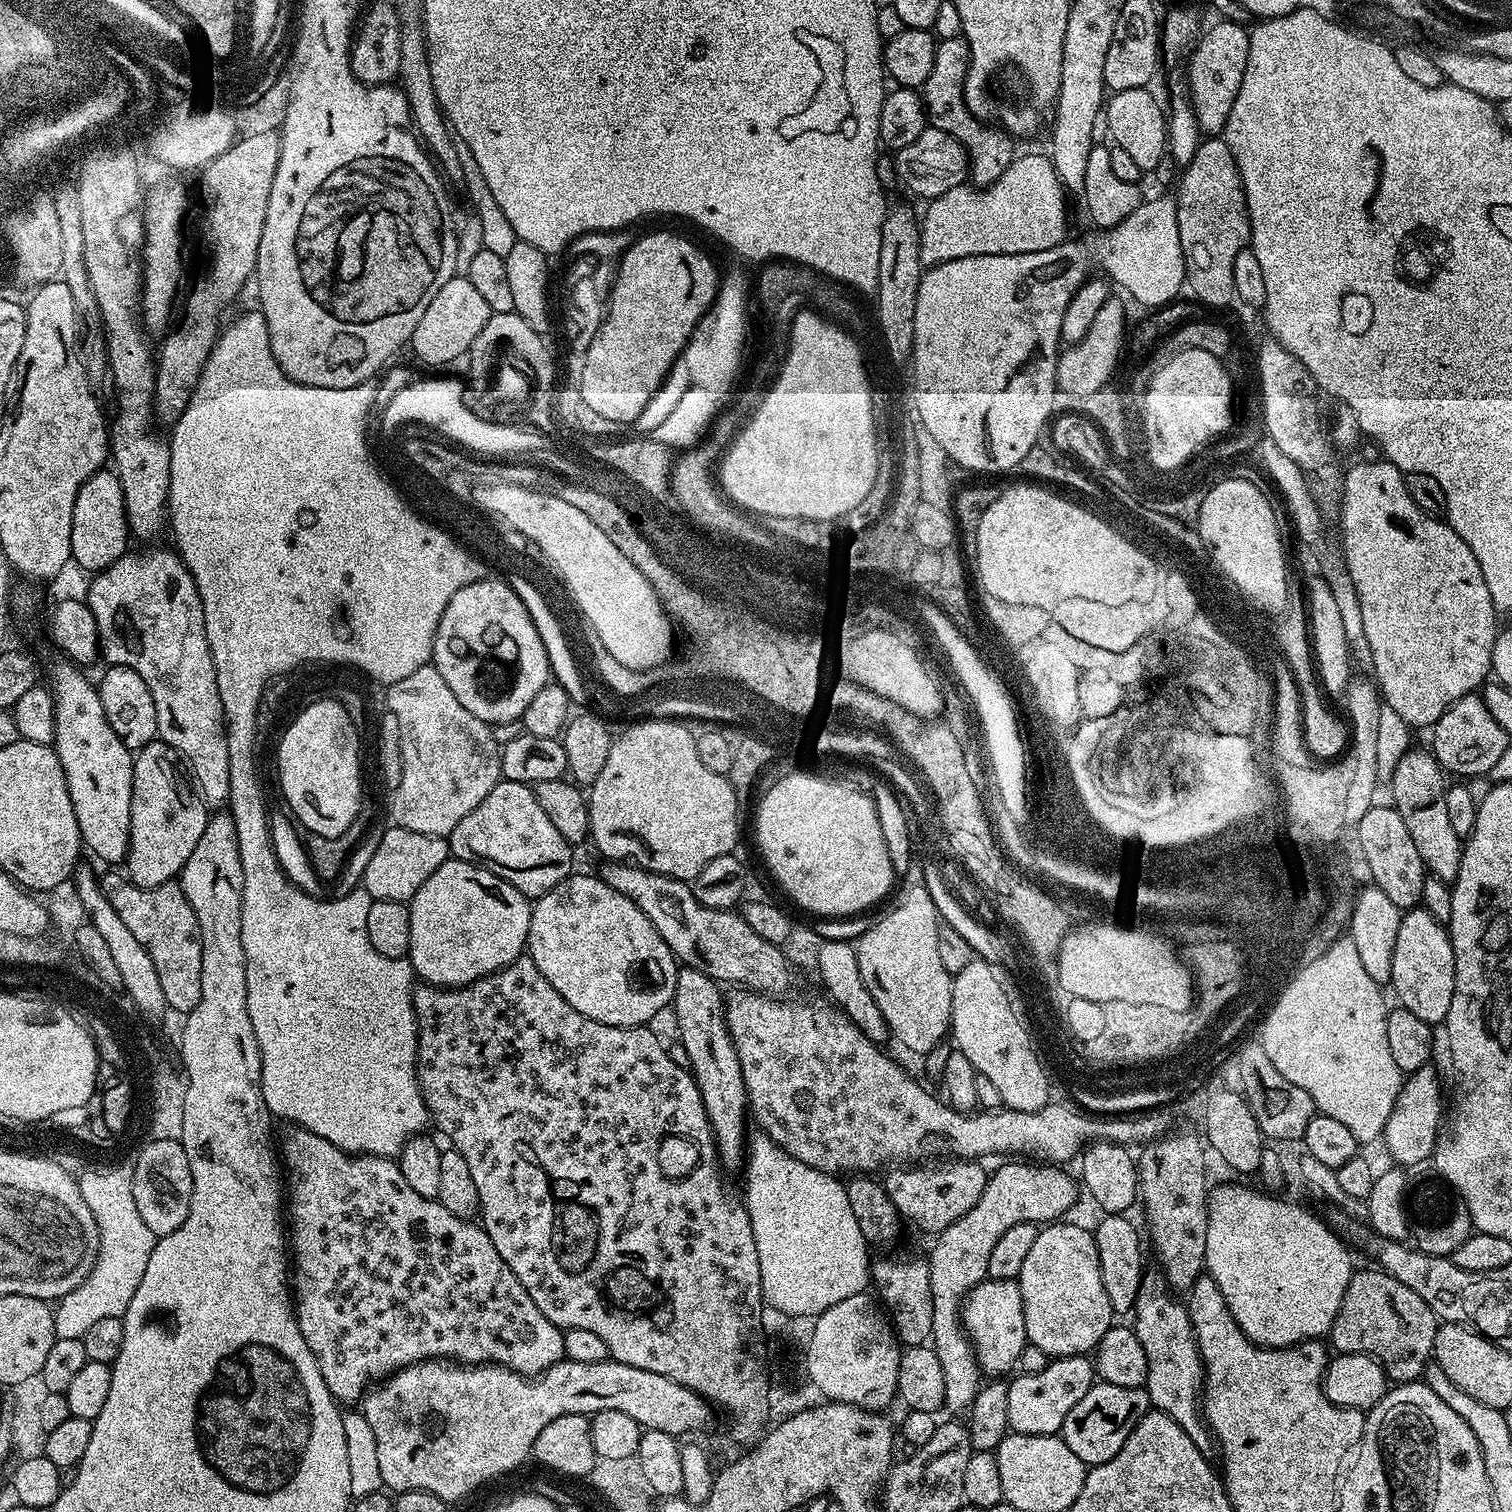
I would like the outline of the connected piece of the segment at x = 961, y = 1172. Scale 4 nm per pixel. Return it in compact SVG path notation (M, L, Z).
M953 1159L951 1162L924 1162L919 1166L896 1166L889 1171L892 1173L888 1177L883 1177L882 1183L891 1202L908 1224L917 1224L924 1232L939 1234L950 1226L950 1222L971 1210L978 1198L982 1198L990 1172L980 1164L983 1163L976 1160Z

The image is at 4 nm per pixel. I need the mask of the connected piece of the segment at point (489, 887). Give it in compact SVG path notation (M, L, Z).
M450 858L422 882L408 904L410 914L410 950L407 959L413 973L420 976L425 985L439 986L445 990L473 984L483 976L489 976L510 962L517 960L525 951L532 917L532 904L510 882L490 874L490 870L477 864Z

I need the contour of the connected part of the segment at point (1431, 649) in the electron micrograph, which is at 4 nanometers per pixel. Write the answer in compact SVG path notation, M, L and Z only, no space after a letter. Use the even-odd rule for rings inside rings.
M1377 458L1368 460L1365 464L1356 464L1352 469L1345 471L1340 485L1340 544L1345 570L1354 582L1357 591L1358 604L1362 610L1363 629L1370 644L1373 655L1374 683L1379 689L1383 703L1392 707L1405 722L1413 729L1424 728L1435 724L1438 718L1448 709L1455 700L1462 698L1468 692L1476 692L1489 679L1492 672L1492 651L1498 631L1498 613L1494 602L1490 602L1490 590L1486 590L1486 578L1482 578L1482 566L1478 566L1478 558L1474 558L1470 546L1458 538L1458 534L1443 519L1426 514L1414 506L1414 498L1410 498L1406 490L1404 473L1394 467L1389 460Z

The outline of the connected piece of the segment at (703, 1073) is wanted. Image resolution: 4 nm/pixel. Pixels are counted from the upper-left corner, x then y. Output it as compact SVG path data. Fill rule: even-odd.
M687 966L679 967L672 1011L674 1010L682 1048L688 1058L686 1062L689 1071L702 1094L703 1105L715 1138L716 1155L721 1167L730 1171L738 1167L741 1169L746 1160L748 1107L741 1063L738 1062L738 1054L725 1021L726 1000L719 988L721 987L704 972Z

